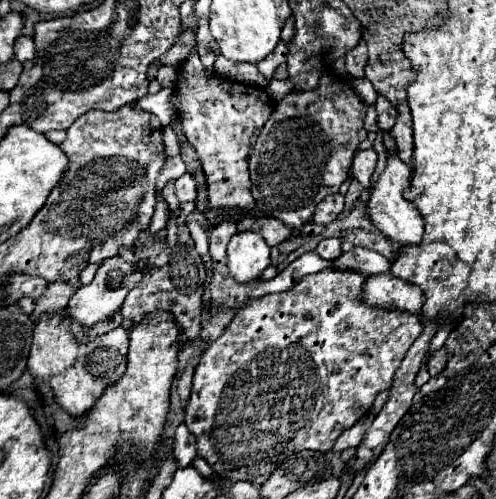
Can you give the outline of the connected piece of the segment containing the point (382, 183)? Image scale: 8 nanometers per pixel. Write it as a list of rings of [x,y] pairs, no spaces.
[[[390,152],[388,158],[388,166],[386,170],[380,174],[380,178],[374,182],[372,186],[372,194],[370,194],[370,202],[368,202],[368,214],[372,218],[372,224],[392,242],[398,244],[418,244],[422,240],[424,234],[424,220],[420,216],[420,212],[404,198],[404,190],[408,188],[410,182],[410,166],[406,162],[400,160],[398,152]]]

